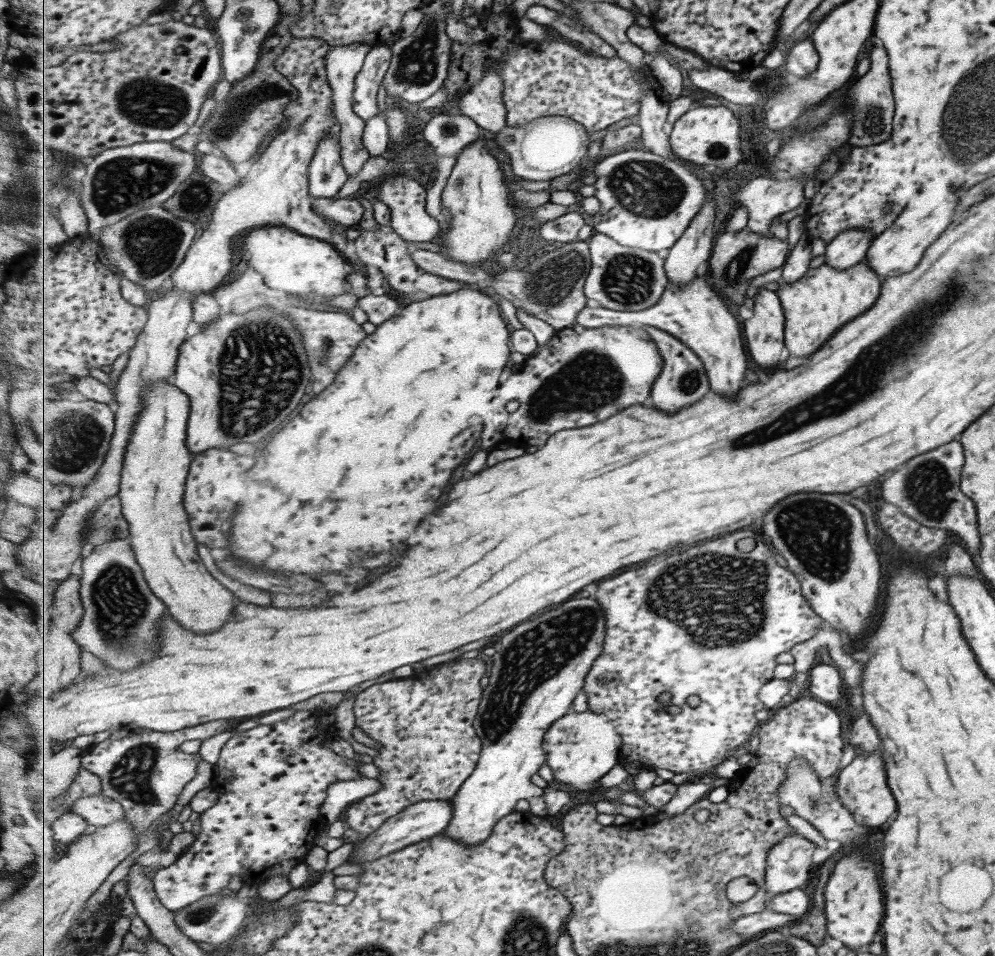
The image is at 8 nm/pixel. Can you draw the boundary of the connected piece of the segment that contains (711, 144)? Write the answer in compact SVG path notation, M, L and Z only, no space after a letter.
M696 106L679 117L670 132L671 148L687 162L716 168L723 172L735 168L743 160L741 124L727 106Z

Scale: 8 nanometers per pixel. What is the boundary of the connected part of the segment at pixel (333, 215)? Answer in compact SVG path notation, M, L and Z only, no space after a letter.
M352 196L336 200L331 197L315 198L313 208L316 209L316 212L320 212L323 216L346 228L353 224L361 225L365 212L371 211L371 207L365 202Z

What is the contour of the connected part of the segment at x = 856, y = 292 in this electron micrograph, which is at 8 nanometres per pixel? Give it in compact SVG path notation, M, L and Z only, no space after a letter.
M865 260L843 271L820 265L819 268L806 271L803 279L795 284L779 281L777 294L784 305L786 316L787 351L791 352L793 358L811 356L845 323L864 314L879 295L881 283L881 278L868 268Z

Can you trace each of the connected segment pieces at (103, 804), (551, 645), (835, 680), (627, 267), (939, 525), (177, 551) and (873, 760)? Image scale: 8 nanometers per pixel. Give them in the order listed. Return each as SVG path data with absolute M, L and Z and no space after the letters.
M103 792L77 800L72 810L95 827L107 826L126 817L124 807Z
M591 595L587 598L571 599L557 606L556 609L549 610L539 616L535 616L533 619L518 624L506 635L501 636L500 640L493 643L496 653L492 656L493 666L491 668L491 675L489 676L488 685L484 688L480 711L474 722L477 734L481 737L481 741L483 741L480 762L470 779L461 785L460 791L456 792L456 795L451 800L453 820L449 823L449 827L445 829L445 832L443 832L447 834L449 838L461 840L461 844L469 844L469 846L483 844L485 840L493 834L493 828L497 826L497 823L516 811L520 800L527 800L527 802L529 802L529 812L531 812L533 816L548 817L548 809L546 808L545 798L543 798L544 788L532 782L532 777L537 775L539 768L547 764L548 761L547 753L544 752L544 738L545 735L548 734L549 729L553 726L553 723L557 722L557 719L567 715L567 710L571 708L571 704L573 704L573 700L577 698L577 694L584 690L585 679L588 678L589 671L593 668L593 663L597 662L597 659L600 658L601 653L604 651L606 636L607 614L605 614L605 610L601 608L601 602Z
M816 661L807 673L808 682L805 687L811 692L811 696L815 696L822 703L835 702L839 700L843 684L837 673L838 670L830 665Z
M593 232L589 244L592 264L584 292L590 303L599 303L601 307L611 310L637 312L655 306L668 291L667 284L670 284L670 281L667 270L664 268L666 254L649 252L637 247L626 247L619 244L612 236L597 232Z
M949 442L929 452L913 456L899 470L889 474L881 482L883 500L901 508L903 514L913 518L915 522L944 531L951 531L971 558L977 559L979 552L979 532L973 502L959 492L963 450L959 442Z
M172 380L147 385L142 398L141 418L137 419L136 430L133 430L132 442L125 455L124 472L121 475L120 497L125 518L130 524L130 544L136 553L138 563L144 569L144 575L153 592L169 604L169 612L177 620L195 632L213 632L221 628L235 608L233 592L219 584L213 578L199 552L196 536L192 532L188 510L185 508L184 496L188 483L188 474L192 467L194 455L188 446L188 424L191 410L191 398L181 391Z
M882 750L871 752L867 755L857 755L838 773L835 784L835 794L841 796L840 804L852 816L861 816L861 824L864 827L881 826L883 822L889 820L889 816L895 812L895 800L891 796L891 791L887 788L887 778L885 778L884 762L881 759Z

